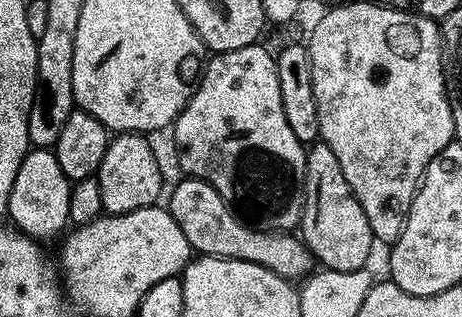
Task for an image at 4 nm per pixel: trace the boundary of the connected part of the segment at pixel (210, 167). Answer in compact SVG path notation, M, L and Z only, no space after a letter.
M257 42L250 46L242 46L242 50L230 50L229 52L217 52L205 63L204 70L200 74L196 90L193 92L190 102L180 111L172 136L176 139L176 152L180 155L180 168L183 175L188 178L204 180L224 199L224 203L231 206L232 213L239 216L245 224L257 228L263 232L291 233L299 229L302 210L304 209L304 175L306 174L306 158L308 157L305 145L294 138L294 130L290 130L290 122L286 122L286 110L282 110L282 90L278 87L278 66L275 55L263 48L263 43Z

